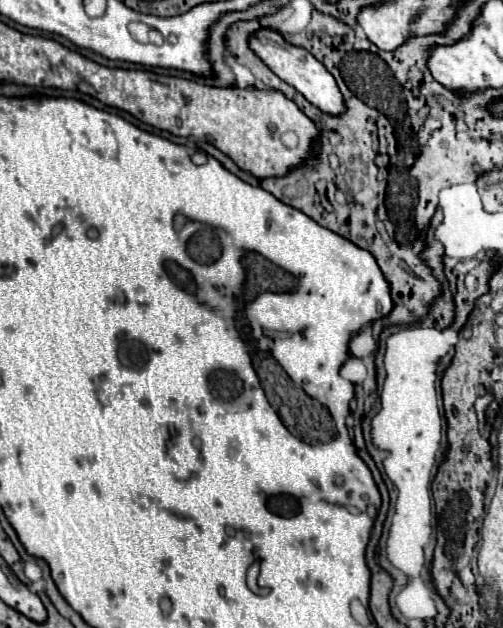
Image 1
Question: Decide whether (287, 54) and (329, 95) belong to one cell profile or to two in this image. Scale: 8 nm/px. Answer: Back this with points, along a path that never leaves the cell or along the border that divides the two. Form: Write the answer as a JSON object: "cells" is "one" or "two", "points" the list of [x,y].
{"cells":"one","points":[[316,85]]}

